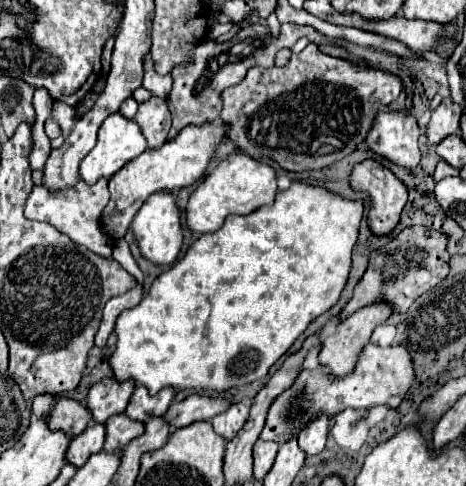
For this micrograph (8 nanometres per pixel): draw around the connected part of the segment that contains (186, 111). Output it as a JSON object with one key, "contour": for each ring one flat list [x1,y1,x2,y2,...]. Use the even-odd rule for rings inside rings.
{"contour":[[294,23,281,24,278,37,274,40,268,32,266,24,254,24,242,28,234,38,228,42,216,42,212,38,194,44,192,60,188,64,174,66,174,90,168,96,168,106,174,118,174,126,170,138,180,132,182,126,188,124,202,124,206,120,218,120,222,112,222,90,228,86,236,86,242,82,246,72,254,66,272,68,274,56,282,48,291,48,302,37,314,32,312,26,298,26]]}

